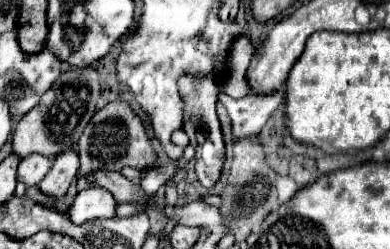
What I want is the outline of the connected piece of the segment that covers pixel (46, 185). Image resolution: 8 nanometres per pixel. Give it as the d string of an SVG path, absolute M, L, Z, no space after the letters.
M65 150L63 154L55 156L53 168L39 182L39 188L51 196L63 196L71 180L77 176L77 172L79 172L79 154L75 150Z

